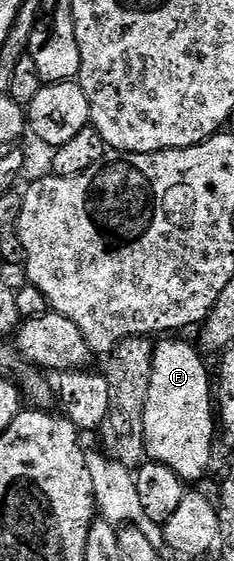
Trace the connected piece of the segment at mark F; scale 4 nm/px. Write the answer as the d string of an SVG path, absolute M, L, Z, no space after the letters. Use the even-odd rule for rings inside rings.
M165 337L153 348L151 365L151 389L147 389L147 409L143 413L145 453L152 462L167 465L186 484L197 482L209 471L213 459L213 427L215 431L215 395L211 390L211 371L201 360L202 352L196 346L184 343L181 337Z

